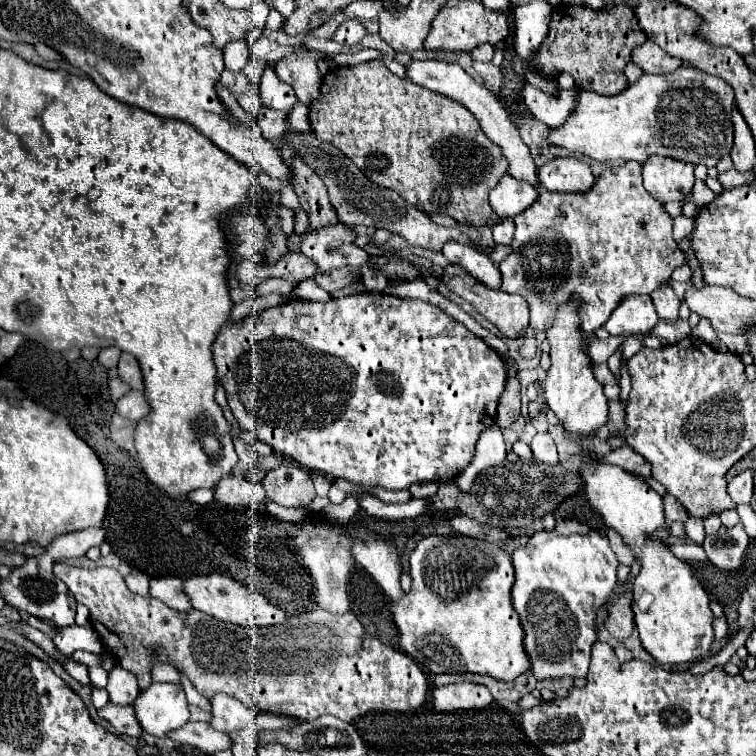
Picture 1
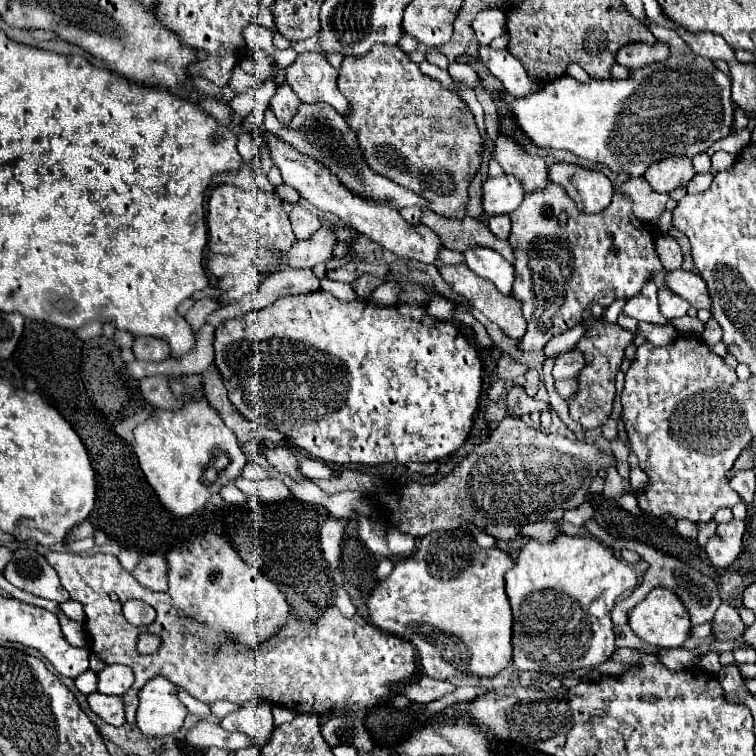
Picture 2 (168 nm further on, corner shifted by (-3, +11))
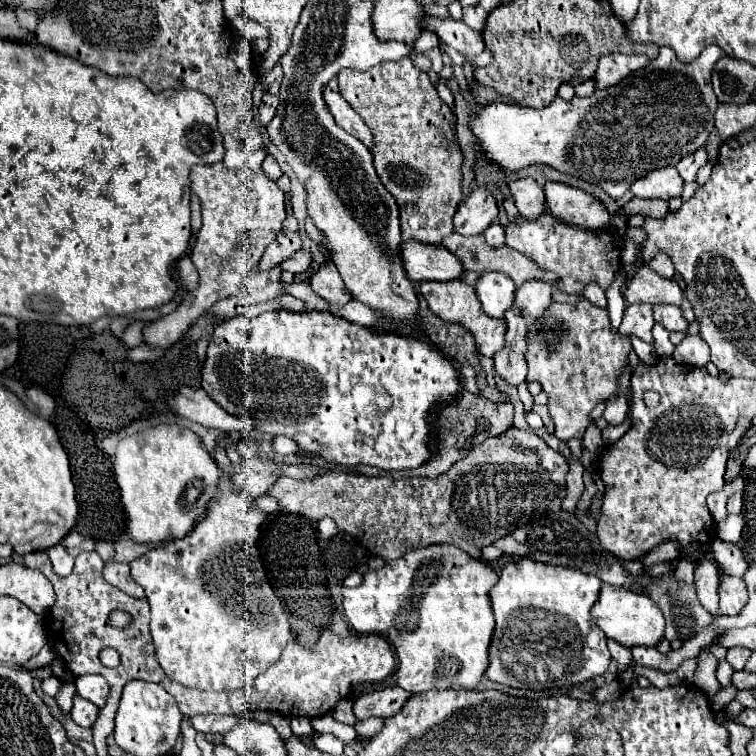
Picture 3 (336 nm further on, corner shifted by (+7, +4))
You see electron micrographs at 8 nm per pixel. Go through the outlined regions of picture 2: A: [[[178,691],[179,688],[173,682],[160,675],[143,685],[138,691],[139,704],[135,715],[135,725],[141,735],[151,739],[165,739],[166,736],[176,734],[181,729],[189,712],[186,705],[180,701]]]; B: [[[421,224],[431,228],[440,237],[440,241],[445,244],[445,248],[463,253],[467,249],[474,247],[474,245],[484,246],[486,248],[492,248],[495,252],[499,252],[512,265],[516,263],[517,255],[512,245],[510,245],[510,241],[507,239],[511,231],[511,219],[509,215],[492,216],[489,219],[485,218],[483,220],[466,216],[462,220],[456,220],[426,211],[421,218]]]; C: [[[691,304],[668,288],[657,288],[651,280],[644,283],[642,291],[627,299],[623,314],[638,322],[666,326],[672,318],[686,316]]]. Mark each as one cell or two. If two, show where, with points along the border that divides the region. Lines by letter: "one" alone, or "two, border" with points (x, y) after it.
A: one
B: two, border (487, 219), (489, 229), (497, 237), (506, 239)
C: two, border (659, 289), (656, 292), (659, 311), (668, 320)

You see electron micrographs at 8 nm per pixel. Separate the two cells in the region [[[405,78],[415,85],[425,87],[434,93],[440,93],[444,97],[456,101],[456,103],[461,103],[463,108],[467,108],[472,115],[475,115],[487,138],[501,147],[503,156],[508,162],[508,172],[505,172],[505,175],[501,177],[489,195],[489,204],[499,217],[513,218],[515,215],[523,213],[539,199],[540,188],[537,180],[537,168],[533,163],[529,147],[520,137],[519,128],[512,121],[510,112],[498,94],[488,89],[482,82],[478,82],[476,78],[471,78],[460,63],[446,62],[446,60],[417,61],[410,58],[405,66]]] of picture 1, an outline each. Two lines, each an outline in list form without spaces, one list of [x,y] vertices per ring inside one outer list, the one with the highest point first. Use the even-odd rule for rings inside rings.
[[[410,58],[410,61],[405,66],[405,78],[415,83],[415,85],[425,87],[425,89],[429,89],[429,91],[434,93],[440,93],[444,97],[456,101],[456,103],[461,103],[463,108],[471,111],[472,115],[477,118],[480,127],[483,128],[487,138],[501,147],[503,156],[506,157],[508,162],[509,174],[515,179],[522,179],[531,183],[534,187],[539,187],[537,168],[533,163],[529,147],[520,137],[519,128],[512,121],[512,116],[506,109],[505,104],[503,104],[503,99],[498,94],[495,94],[494,91],[488,89],[485,84],[478,82],[476,78],[471,78],[460,63],[436,59],[417,61]]]
[[[509,172],[501,177],[491,190],[489,204],[499,217],[513,218],[531,207],[539,199],[540,188],[522,179],[515,179]]]

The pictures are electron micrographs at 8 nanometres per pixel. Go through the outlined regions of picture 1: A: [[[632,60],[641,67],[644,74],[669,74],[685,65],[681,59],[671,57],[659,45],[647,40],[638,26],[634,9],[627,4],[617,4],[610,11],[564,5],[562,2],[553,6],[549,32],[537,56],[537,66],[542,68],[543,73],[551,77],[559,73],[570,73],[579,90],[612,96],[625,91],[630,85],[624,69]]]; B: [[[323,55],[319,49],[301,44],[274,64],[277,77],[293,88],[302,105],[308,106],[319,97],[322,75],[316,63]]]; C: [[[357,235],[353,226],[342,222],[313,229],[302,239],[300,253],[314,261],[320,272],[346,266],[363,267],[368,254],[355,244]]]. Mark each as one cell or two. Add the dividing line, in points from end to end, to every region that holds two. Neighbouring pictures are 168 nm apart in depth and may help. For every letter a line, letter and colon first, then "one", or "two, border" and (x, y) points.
A: two, border (646, 40), (631, 51), (631, 60)
B: one
C: one

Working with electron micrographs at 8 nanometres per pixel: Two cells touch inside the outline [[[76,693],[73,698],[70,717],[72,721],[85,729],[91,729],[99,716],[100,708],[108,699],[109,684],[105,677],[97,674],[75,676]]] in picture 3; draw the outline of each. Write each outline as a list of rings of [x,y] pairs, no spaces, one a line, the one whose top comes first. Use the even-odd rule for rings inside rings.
[[[83,674],[75,676],[73,682],[80,698],[94,703],[99,708],[104,708],[109,694],[109,684],[105,677],[97,674]]]
[[[75,694],[73,698],[72,708],[70,709],[70,717],[72,721],[85,729],[91,729],[96,723],[99,716],[100,708],[92,702],[88,702],[80,695]]]

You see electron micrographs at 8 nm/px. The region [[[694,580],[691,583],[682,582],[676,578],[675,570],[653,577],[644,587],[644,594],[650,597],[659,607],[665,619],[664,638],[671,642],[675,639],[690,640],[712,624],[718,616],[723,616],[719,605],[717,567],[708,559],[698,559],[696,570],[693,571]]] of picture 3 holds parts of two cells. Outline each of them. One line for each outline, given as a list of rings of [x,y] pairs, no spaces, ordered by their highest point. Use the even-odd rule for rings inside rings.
[[[698,559],[696,570],[693,571],[697,584],[698,599],[704,608],[714,616],[723,616],[719,605],[717,567],[708,559]]]
[[[673,569],[668,570],[667,573],[661,573],[653,577],[651,582],[644,587],[643,593],[656,603],[661,614],[663,614],[665,619],[664,638],[669,642],[675,639],[686,642],[690,638],[695,638],[700,632],[707,629],[715,619],[698,599],[696,580],[694,579],[691,583],[682,582],[682,580],[676,578],[675,570]]]

